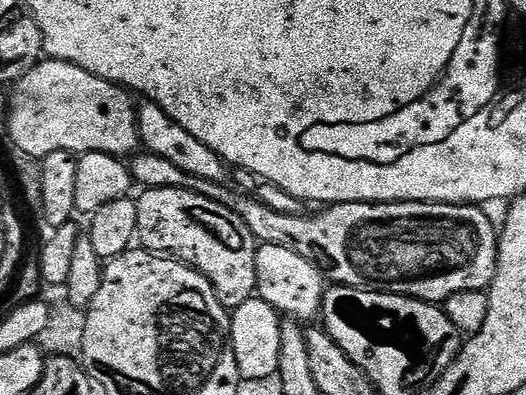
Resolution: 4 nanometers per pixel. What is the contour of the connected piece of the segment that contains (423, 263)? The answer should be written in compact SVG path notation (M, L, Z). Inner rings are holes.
M139 153L130 160L129 170L131 178L136 184L140 183L140 188L165 189L166 187L184 187L186 191L197 193L201 197L209 197L213 201L217 201L221 205L230 207L232 211L241 217L241 221L245 221L245 225L249 229L249 233L253 233L256 244L268 243L269 245L285 245L285 249L293 249L293 253L297 253L297 257L305 257L305 261L309 261L315 265L315 268L321 272L324 280L328 284L338 285L341 287L356 287L362 291L383 291L387 295L408 295L410 299L424 299L426 303L442 304L443 300L453 297L453 293L465 293L466 291L486 291L493 281L493 273L497 265L497 249L499 248L499 237L497 234L496 224L491 224L491 219L486 215L484 208L479 205L469 203L426 203L425 201L405 201L404 203L333 203L324 206L316 215L304 213L302 215L290 215L289 213L276 213L273 209L269 209L269 205L265 205L259 199L242 193L234 193L231 195L232 188L222 183L214 183L213 181L201 181L201 177L189 177L185 173L181 173L181 169L177 169L177 165L165 161L165 157L157 157L146 153Z

